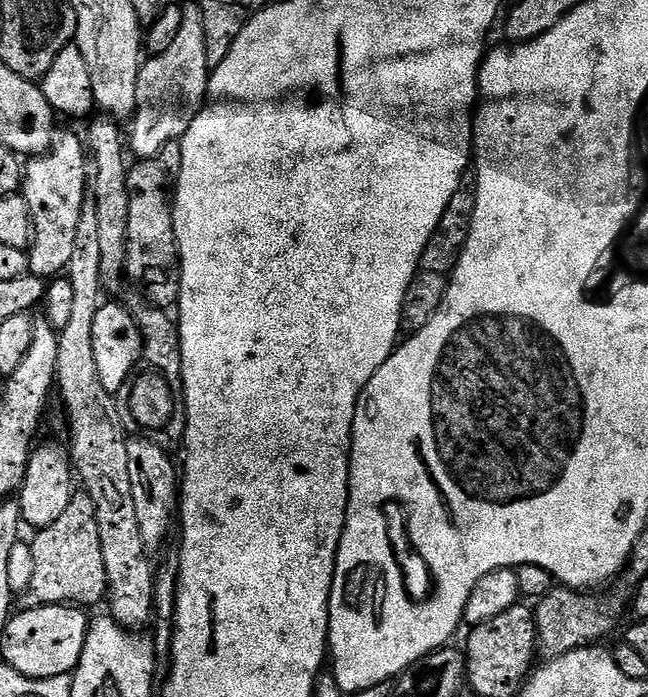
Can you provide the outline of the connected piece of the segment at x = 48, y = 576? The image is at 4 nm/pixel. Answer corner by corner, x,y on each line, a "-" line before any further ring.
80,490
73,495
70,506
59,516
58,522
39,529
31,537
34,554
34,578
22,593
23,607
43,608
50,604
85,606
96,604
108,595
108,579
102,560
102,538
98,534
96,507
87,492

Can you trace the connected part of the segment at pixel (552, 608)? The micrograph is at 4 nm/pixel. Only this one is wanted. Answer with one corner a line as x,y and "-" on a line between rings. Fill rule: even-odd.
557,586
553,588
550,594
540,597
535,605
536,613
536,642
538,652
541,657
551,658
561,656
567,652
572,652
575,648
586,648
595,645
603,636
608,636
616,628
616,623
620,620
624,608
626,612
626,604
623,604
616,596
596,596
600,594
589,594
584,590
574,588
565,588

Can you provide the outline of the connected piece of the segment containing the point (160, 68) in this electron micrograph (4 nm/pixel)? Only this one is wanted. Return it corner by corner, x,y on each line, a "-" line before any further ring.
199,3
182,7
182,30
164,53
148,56
138,74
138,106
130,121
132,133
126,136
133,157
148,160
168,144
183,140
190,122
205,107
210,69
206,58
206,26
202,26

